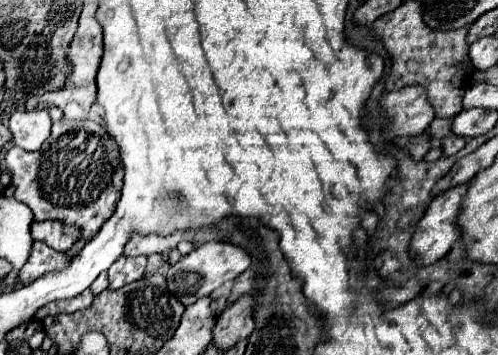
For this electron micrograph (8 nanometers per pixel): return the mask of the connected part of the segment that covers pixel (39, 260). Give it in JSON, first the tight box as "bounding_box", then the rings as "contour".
{"bounding_box":[19,241,71,285],"contour":[[[35,241],[31,245],[31,257],[19,271],[19,281],[21,281],[21,285],[31,285],[35,279],[43,277],[45,273],[69,267],[69,263],[71,263],[71,259],[65,253],[53,251],[45,243]]]}

